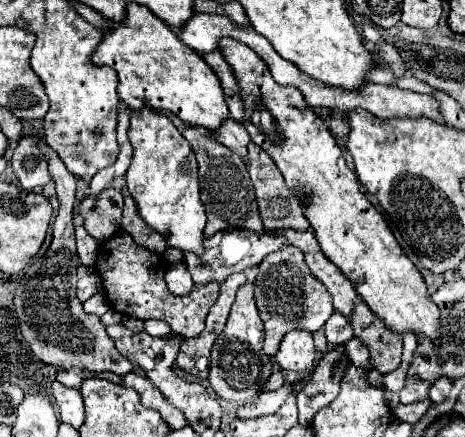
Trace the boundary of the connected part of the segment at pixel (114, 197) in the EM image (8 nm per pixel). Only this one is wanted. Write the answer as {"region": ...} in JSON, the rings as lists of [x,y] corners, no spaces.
{"region":[[[115,188],[103,190],[99,196],[89,196],[81,202],[79,214],[85,218],[85,230],[97,240],[105,242],[109,234],[117,232],[123,214],[123,194]]]}

